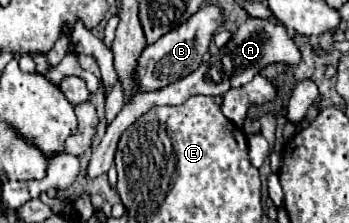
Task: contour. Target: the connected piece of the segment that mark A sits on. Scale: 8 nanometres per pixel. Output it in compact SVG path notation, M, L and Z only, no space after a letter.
M248 19L246 23L242 23L238 27L234 37L228 41L228 45L222 47L216 55L212 55L208 63L202 63L194 73L190 73L188 77L184 77L184 79L180 79L176 83L170 83L170 85L166 85L162 89L156 89L156 91L138 91L130 101L126 101L124 109L120 111L120 115L106 129L106 135L100 141L100 145L92 151L86 177L88 179L96 179L102 173L108 173L108 169L114 165L116 143L120 141L120 135L140 115L150 111L150 107L154 107L154 105L180 105L186 99L190 99L192 95L224 95L228 89L242 87L244 83L248 83L254 75L258 75L270 63L296 65L296 63L300 63L300 51L294 45L294 41L288 35L284 25L278 25L274 21L264 21L264 19Z

